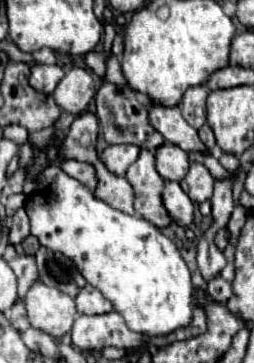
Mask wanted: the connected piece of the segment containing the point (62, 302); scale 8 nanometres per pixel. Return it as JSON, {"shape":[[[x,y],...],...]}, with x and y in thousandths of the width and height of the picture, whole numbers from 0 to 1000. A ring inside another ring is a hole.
{"shape":[[[138,777],[98,815],[106,876],[130,904],[185,915],[193,926],[240,937],[280,915],[280,898],[303,876],[295,826],[240,799]]]}

